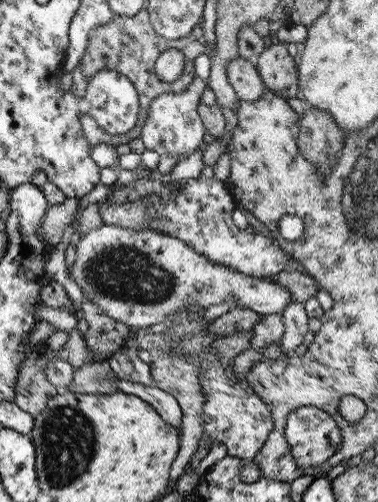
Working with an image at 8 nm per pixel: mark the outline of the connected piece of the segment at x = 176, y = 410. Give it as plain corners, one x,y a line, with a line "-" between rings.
116,378
116,381
119,392
144,398
145,401
148,401
149,404
159,411
161,418
181,429
181,419
183,418
182,409
173,395
157,388
155,385
139,384
134,381
125,381
121,378

